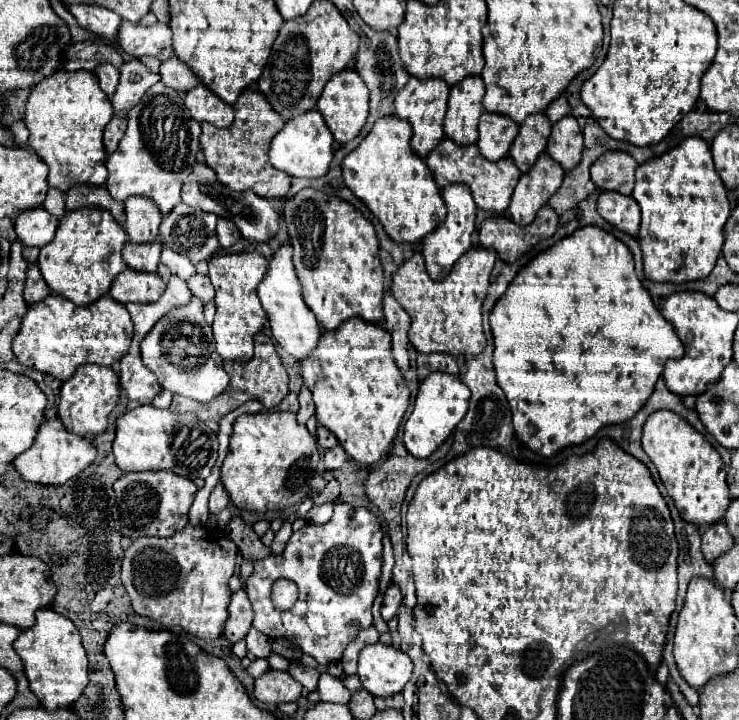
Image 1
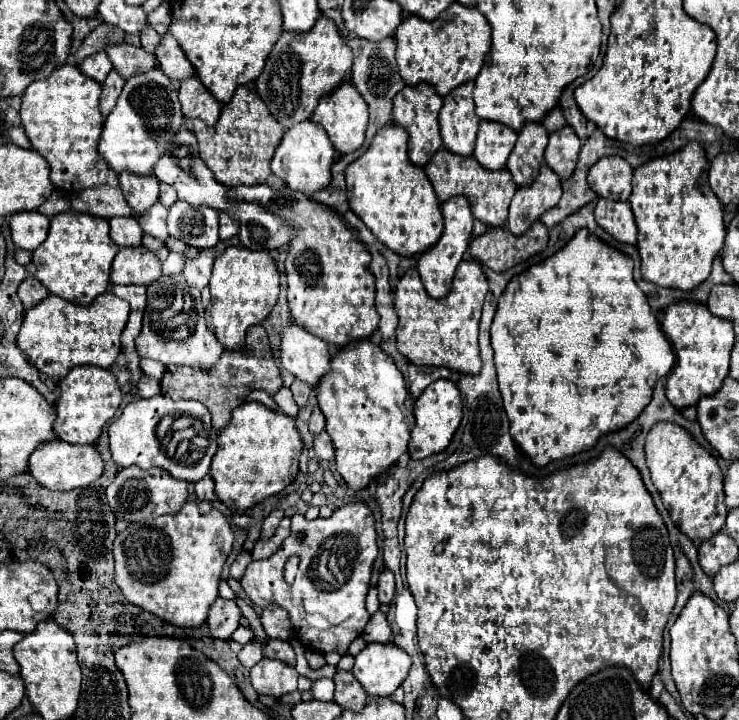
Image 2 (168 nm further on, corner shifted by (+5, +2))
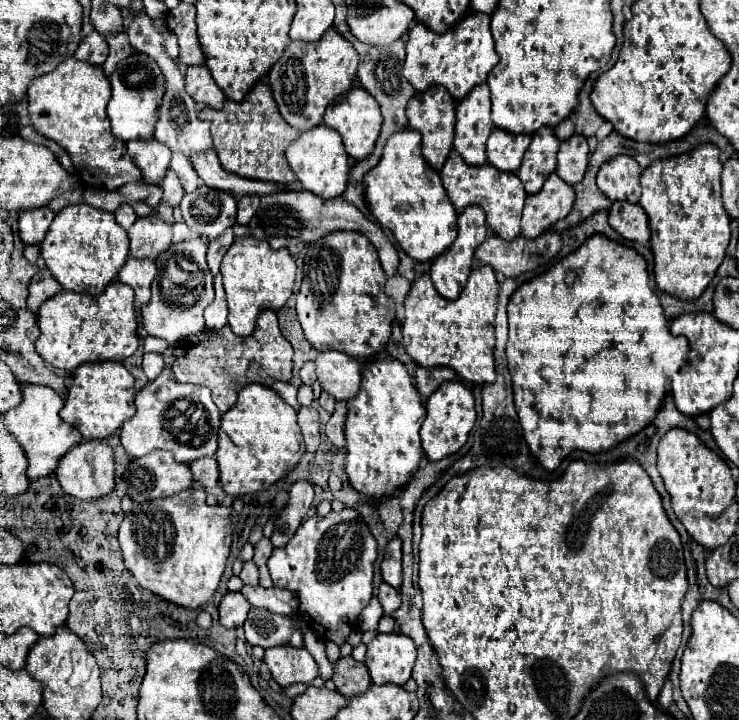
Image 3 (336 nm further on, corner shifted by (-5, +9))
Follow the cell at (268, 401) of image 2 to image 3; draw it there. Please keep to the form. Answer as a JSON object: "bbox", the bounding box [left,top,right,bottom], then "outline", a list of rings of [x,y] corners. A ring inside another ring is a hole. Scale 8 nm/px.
{"bbox":[273,383,299,411],"outline":[[[275,383],[273,385],[273,389],[295,409],[295,411],[299,411],[299,401],[297,401],[297,387],[293,387],[291,383]]]}

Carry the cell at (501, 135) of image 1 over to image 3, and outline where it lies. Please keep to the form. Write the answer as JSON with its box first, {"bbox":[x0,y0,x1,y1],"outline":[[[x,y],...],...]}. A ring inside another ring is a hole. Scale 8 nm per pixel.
{"bbox":[487,129,531,171],"outline":[[[493,129],[487,139],[487,161],[499,171],[517,171],[523,159],[525,149],[529,147],[531,137],[521,133],[515,137],[513,133],[501,133],[501,129]]]}

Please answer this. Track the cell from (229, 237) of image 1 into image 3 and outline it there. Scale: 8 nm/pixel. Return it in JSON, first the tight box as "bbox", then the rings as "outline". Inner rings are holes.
{"bbox":[237,195,259,225],"outline":[[[255,195],[241,197],[239,199],[239,209],[237,209],[237,223],[239,225],[249,225],[257,207],[259,207],[259,197],[255,197]]]}

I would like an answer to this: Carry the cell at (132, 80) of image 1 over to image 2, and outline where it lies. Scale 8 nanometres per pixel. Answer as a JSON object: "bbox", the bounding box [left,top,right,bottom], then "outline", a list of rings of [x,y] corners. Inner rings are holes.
{"bbox":[105,42,155,78],"outline":[[[127,42],[109,44],[109,46],[105,46],[105,52],[107,52],[109,60],[113,62],[113,68],[117,68],[117,72],[123,78],[147,72],[155,66],[153,54],[147,54],[143,48],[137,48],[137,46],[127,44]]]}

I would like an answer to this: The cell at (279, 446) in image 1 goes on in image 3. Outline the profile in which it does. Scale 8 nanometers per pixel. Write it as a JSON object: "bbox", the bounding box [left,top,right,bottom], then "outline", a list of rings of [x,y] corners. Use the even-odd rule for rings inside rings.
{"bbox":[215,383,305,497],"outline":[[[255,383],[247,385],[239,393],[233,409],[221,417],[219,449],[215,459],[219,465],[219,483],[227,495],[241,497],[265,491],[295,469],[303,453],[305,443],[297,423],[297,411],[271,387]]]}

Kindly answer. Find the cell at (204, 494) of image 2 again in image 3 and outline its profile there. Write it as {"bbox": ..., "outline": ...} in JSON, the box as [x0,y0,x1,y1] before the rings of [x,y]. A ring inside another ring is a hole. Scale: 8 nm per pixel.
{"bbox":[191,457,219,489],"outline":[[[203,457],[191,463],[191,471],[195,481],[199,481],[205,489],[211,489],[219,483],[219,471],[217,471],[217,461],[215,457]]]}

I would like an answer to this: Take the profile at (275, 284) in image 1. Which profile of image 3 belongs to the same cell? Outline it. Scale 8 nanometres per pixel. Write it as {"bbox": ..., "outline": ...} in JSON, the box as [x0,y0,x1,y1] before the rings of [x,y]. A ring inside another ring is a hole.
{"bbox":[315,349,361,401],"outline":[[[335,349],[315,353],[315,375],[323,391],[339,401],[357,395],[361,385],[361,363]]]}

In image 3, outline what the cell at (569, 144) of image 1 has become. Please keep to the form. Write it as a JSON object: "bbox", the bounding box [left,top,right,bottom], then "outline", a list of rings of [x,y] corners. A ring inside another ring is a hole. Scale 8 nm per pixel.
{"bbox":[557,133,589,185],"outline":[[[577,133],[571,135],[567,141],[561,141],[557,153],[557,175],[569,185],[579,183],[587,169],[587,157],[589,157],[587,139]]]}

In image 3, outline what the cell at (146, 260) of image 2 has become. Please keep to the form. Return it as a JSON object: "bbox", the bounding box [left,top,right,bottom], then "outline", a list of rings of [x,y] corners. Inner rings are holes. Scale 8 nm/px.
{"bbox":[127,213,171,259],"outline":[[[157,213],[147,219],[139,217],[127,233],[131,241],[129,257],[157,259],[163,249],[169,249],[171,245],[171,229],[157,217]]]}

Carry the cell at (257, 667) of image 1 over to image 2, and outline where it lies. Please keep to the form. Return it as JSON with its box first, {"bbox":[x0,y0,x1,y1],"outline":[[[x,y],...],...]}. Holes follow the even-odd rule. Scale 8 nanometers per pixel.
{"bbox":[239,642,263,668],"outline":[[[251,642],[247,646],[243,646],[243,650],[239,652],[239,662],[245,668],[251,668],[253,664],[257,664],[263,658],[263,646],[259,642]]]}

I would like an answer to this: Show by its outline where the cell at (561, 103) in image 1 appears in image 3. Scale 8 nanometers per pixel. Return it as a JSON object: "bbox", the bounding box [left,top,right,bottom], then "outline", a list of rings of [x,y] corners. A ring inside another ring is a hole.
{"bbox":[555,117,575,141],"outline":[[[567,117],[567,119],[563,119],[563,121],[555,127],[555,135],[563,141],[563,139],[567,139],[567,137],[573,135],[573,129],[575,129],[575,125],[573,125],[571,117]]]}

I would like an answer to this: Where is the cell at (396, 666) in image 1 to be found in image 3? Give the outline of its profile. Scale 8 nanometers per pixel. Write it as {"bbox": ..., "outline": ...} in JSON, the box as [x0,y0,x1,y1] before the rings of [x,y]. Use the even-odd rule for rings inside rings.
{"bbox":[365,633,417,685],"outline":[[[377,633],[377,637],[367,645],[365,665],[375,685],[405,685],[411,679],[415,659],[417,647],[411,637],[399,633]]]}

